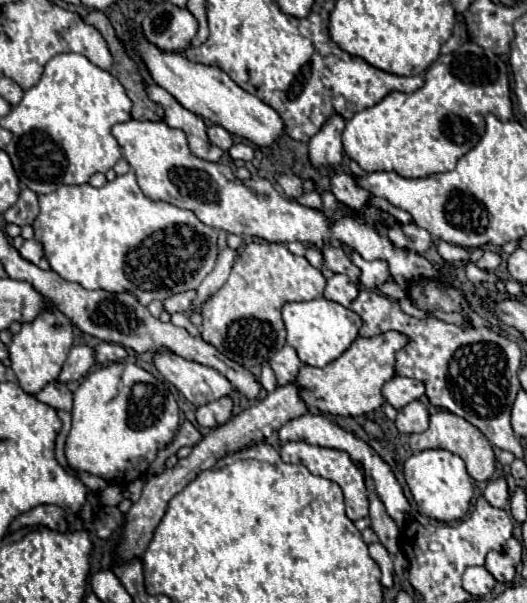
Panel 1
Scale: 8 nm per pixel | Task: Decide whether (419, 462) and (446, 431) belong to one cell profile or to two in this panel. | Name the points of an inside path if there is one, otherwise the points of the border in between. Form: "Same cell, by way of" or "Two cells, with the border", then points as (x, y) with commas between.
Two cells, with the border (412, 453), (427, 451), (428, 449), (445, 449), (446, 451), (450, 451), (450, 453), (455, 453), (464, 460), (468, 475), (470, 475), (475, 484)

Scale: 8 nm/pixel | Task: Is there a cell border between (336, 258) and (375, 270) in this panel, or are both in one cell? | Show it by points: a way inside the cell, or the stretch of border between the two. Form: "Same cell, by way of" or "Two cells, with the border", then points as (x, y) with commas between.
Two cells, with the border (343, 246), (345, 252), (348, 254), (348, 257), (350, 258), (350, 261), (352, 261), (352, 263), (356, 265), (356, 267), (361, 271), (359, 284)

